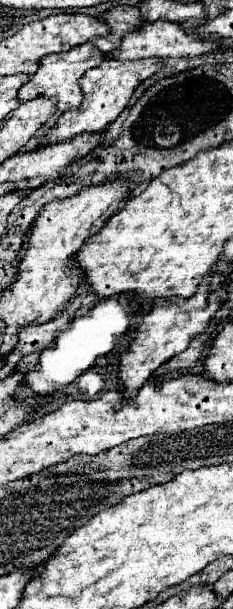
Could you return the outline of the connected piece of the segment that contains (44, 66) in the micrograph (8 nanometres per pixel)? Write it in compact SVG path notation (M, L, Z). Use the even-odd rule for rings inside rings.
M89 42L81 44L81 46L75 46L73 50L65 52L65 54L49 54L45 56L41 62L39 62L39 70L29 78L27 84L21 86L19 90L19 100L25 102L25 100L33 100L33 98L39 98L39 96L45 96L45 98L55 98L57 100L57 110L59 112L65 112L65 110L73 110L81 104L83 96L81 96L81 88L79 88L79 78L85 74L85 70L89 68L95 68L97 64L101 64L105 58L103 54L91 46Z

